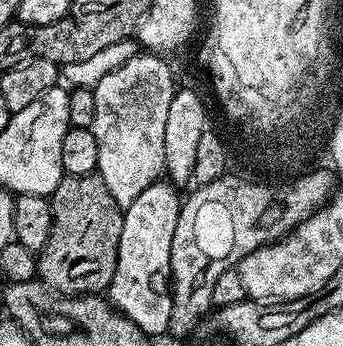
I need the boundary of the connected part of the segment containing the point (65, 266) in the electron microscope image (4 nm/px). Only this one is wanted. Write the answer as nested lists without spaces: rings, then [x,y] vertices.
[[[96,174],[91,176],[62,176],[59,186],[52,194],[51,203],[53,206],[51,234],[47,238],[47,246],[43,246],[43,250],[37,256],[37,276],[41,283],[52,292],[61,293],[62,296],[88,296],[90,294],[104,293],[115,274],[117,255],[119,254],[119,234],[123,234],[123,218],[125,217],[123,209],[115,202],[115,198],[111,198],[111,190],[107,190],[107,182],[103,182],[103,178]]]

